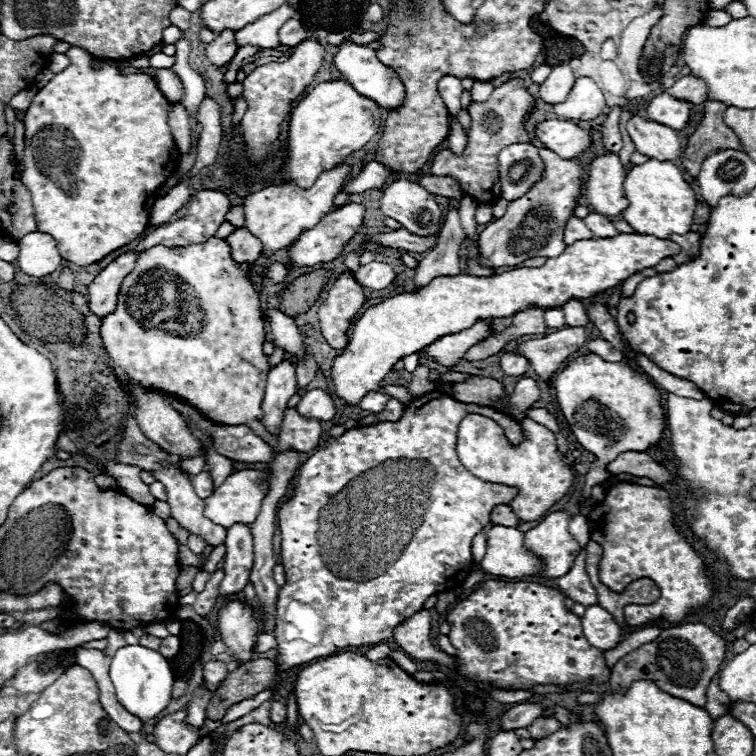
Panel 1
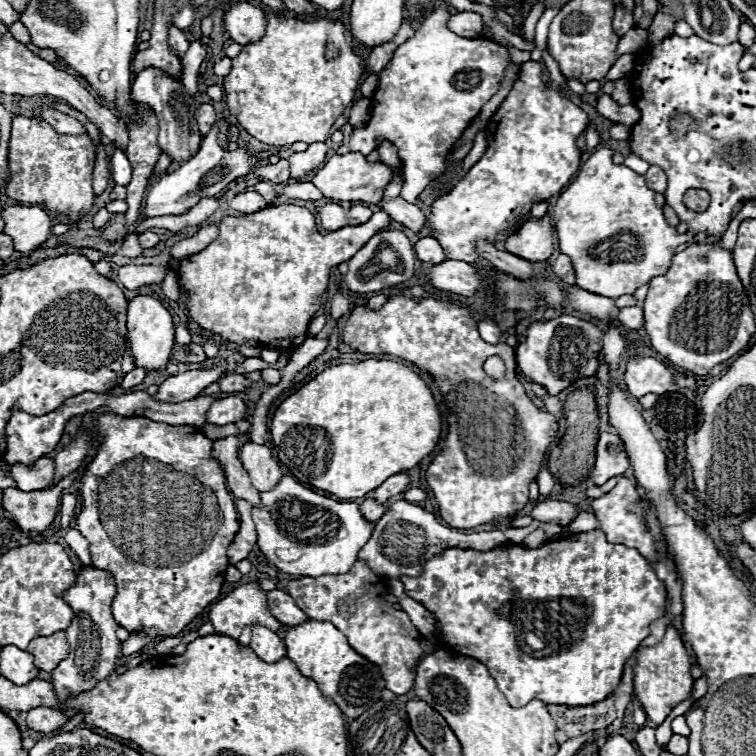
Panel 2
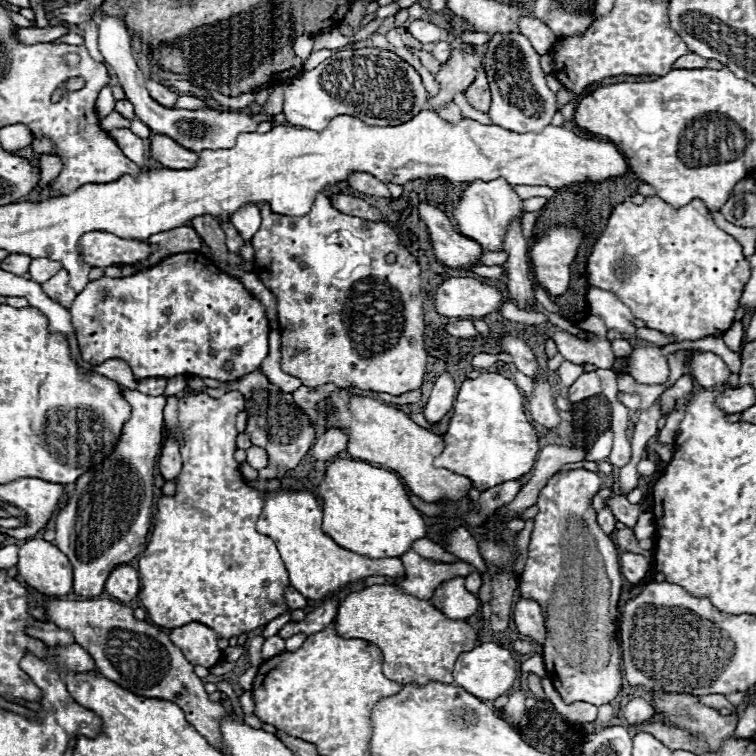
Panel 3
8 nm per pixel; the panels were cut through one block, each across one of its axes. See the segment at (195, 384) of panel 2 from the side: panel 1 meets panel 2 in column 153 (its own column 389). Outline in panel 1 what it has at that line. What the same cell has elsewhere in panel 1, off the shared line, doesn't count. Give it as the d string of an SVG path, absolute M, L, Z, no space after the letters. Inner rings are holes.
M368 392L360 402L358 406L362 410L368 410L372 414L380 414L384 408L386 408L386 402L390 400L388 394L382 394L382 392Z

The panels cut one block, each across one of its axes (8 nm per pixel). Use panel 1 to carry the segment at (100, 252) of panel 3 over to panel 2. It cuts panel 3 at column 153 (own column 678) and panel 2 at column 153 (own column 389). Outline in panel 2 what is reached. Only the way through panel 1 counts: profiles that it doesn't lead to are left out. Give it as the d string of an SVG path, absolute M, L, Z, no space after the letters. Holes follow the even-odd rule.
M136 296L128 304L126 324L128 324L130 352L132 352L136 368L144 368L148 372L164 370L170 360L172 346L174 346L174 324L172 324L170 312L158 300L150 296Z

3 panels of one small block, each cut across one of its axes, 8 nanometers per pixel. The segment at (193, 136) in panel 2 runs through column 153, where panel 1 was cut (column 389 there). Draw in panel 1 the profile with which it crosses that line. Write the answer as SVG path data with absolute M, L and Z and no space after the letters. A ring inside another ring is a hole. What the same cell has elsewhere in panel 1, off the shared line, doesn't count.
M344 40L340 44L340 50L338 54L334 56L334 66L342 72L342 76L362 94L362 96L368 96L370 100L376 100L376 104L380 104L380 108L386 108L386 110L392 110L396 106L400 106L404 102L404 84L400 80L400 76L384 66L378 58L376 58L376 50L368 48L366 44L354 44L354 42L348 42Z

